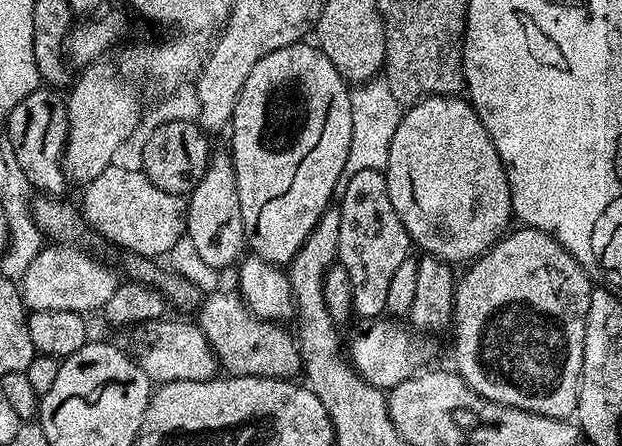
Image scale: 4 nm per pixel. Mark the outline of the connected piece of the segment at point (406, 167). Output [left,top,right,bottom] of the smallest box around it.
[383,96,513,264]

